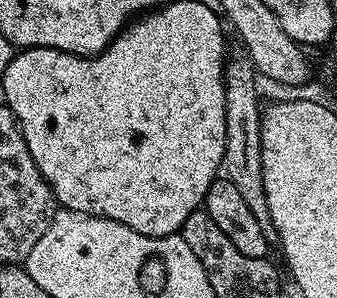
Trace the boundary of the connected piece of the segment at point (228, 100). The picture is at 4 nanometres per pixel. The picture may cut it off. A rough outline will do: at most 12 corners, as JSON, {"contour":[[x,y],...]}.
{"contour":[[248,59],[225,66],[224,179],[263,234],[263,103]]}

